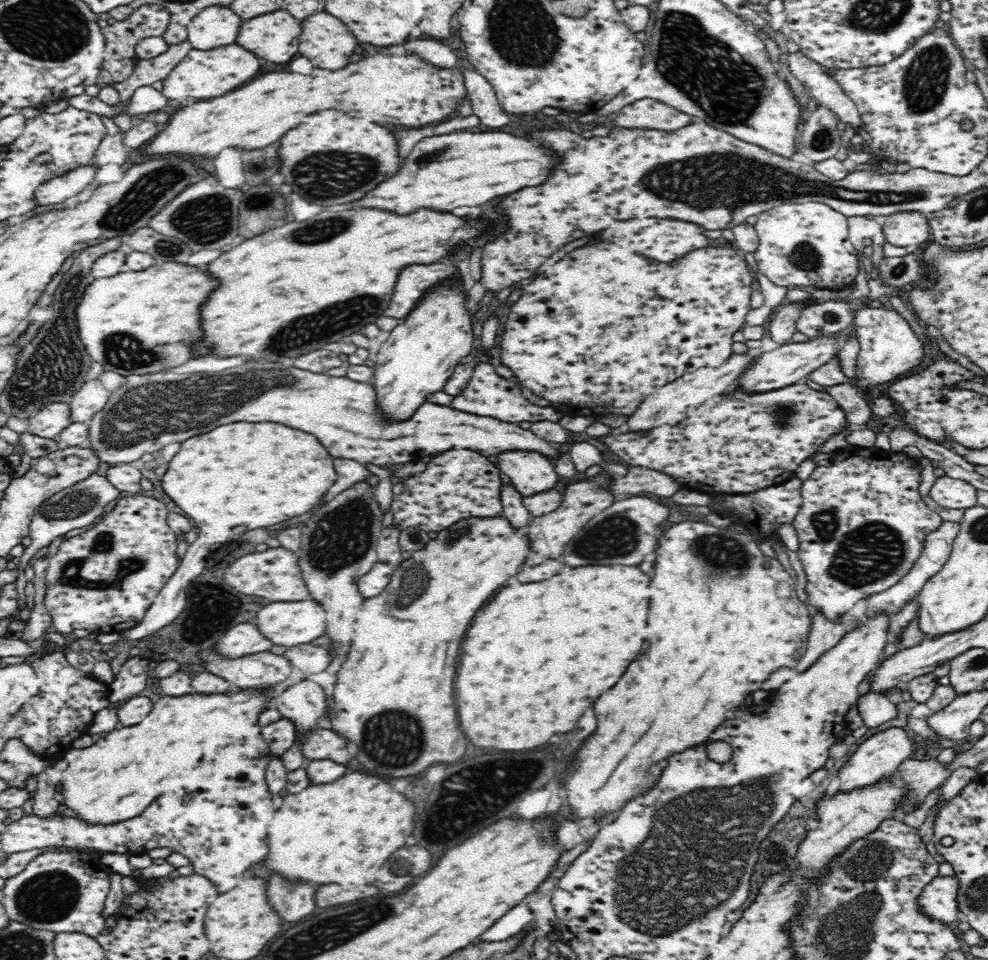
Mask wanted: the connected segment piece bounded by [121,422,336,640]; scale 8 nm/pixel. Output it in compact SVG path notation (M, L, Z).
M236 422L236 424L224 424L220 428L214 428L212 432L184 440L180 452L170 460L170 466L162 480L162 488L196 522L200 532L198 532L198 538L189 544L176 572L173 572L162 590L156 594L144 619L121 634L122 638L132 640L146 638L154 634L156 630L164 628L166 624L174 622L182 614L186 606L186 591L184 590L204 570L202 554L207 552L210 544L217 542L226 544L232 540L240 540L240 534L244 534L246 530L266 528L286 518L306 514L320 502L320 496L328 492L334 480L336 480L336 472L332 466L332 456L326 452L326 448L312 434L300 432L296 428L288 428L284 424Z

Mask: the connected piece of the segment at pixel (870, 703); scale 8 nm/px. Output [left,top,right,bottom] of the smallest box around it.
[855,692,896,728]

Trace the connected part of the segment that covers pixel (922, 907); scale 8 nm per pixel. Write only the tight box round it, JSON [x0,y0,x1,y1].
[917,876,960,924]

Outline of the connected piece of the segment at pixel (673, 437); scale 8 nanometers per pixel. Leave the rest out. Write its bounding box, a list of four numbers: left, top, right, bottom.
[599,381,848,495]

